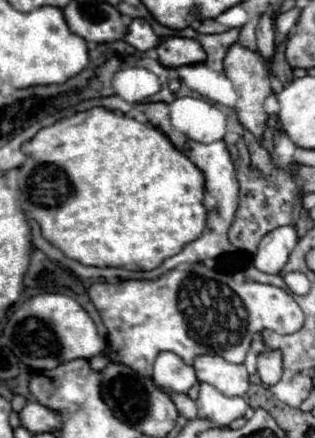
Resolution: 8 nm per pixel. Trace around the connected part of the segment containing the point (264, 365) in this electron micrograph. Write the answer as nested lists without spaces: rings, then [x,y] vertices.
[[[265,351],[265,353],[261,353],[259,361],[257,361],[257,371],[259,371],[261,381],[267,387],[275,385],[283,375],[283,355],[281,355],[281,351]]]

